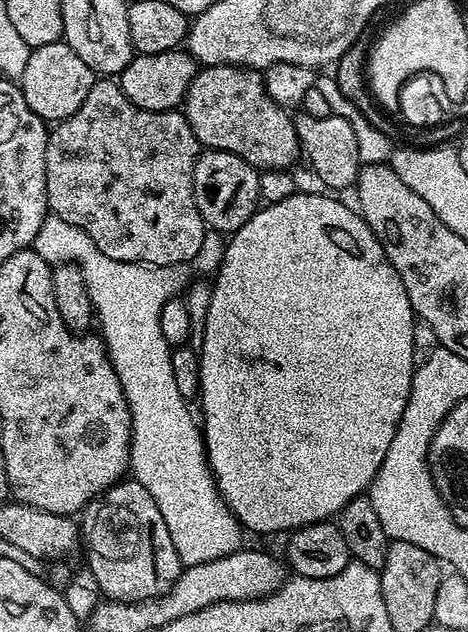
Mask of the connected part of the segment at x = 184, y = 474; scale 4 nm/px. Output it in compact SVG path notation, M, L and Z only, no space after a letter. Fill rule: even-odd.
M48 214L47 219L37 229L37 237L33 250L52 265L61 263L78 263L85 277L85 289L89 289L89 297L95 306L94 318L98 330L107 347L107 355L111 359L117 377L121 381L121 389L125 393L125 401L131 414L131 466L130 474L145 489L149 489L149 497L157 501L157 509L161 509L161 517L165 517L165 525L169 528L169 537L173 541L173 549L177 549L177 557L184 567L201 565L205 561L217 561L217 557L229 557L244 546L244 528L239 518L231 512L229 505L223 500L219 486L215 483L215 475L207 460L207 446L203 444L203 432L200 424L191 416L188 400L183 399L173 377L170 364L172 348L161 337L161 309L165 309L165 301L182 296L183 286L190 281L191 275L186 266L148 267L145 263L126 263L113 261L113 257L105 257L97 245L93 245L93 237L77 225L69 225L69 221L61 221L61 217Z

